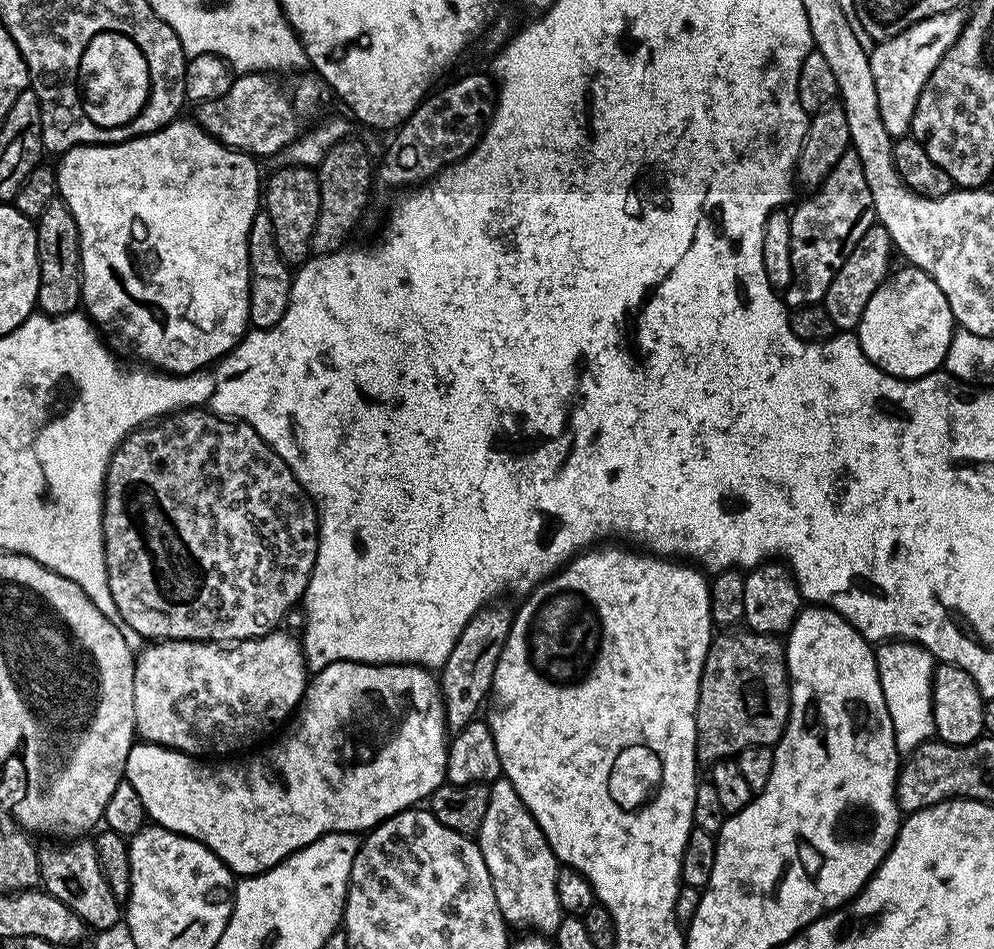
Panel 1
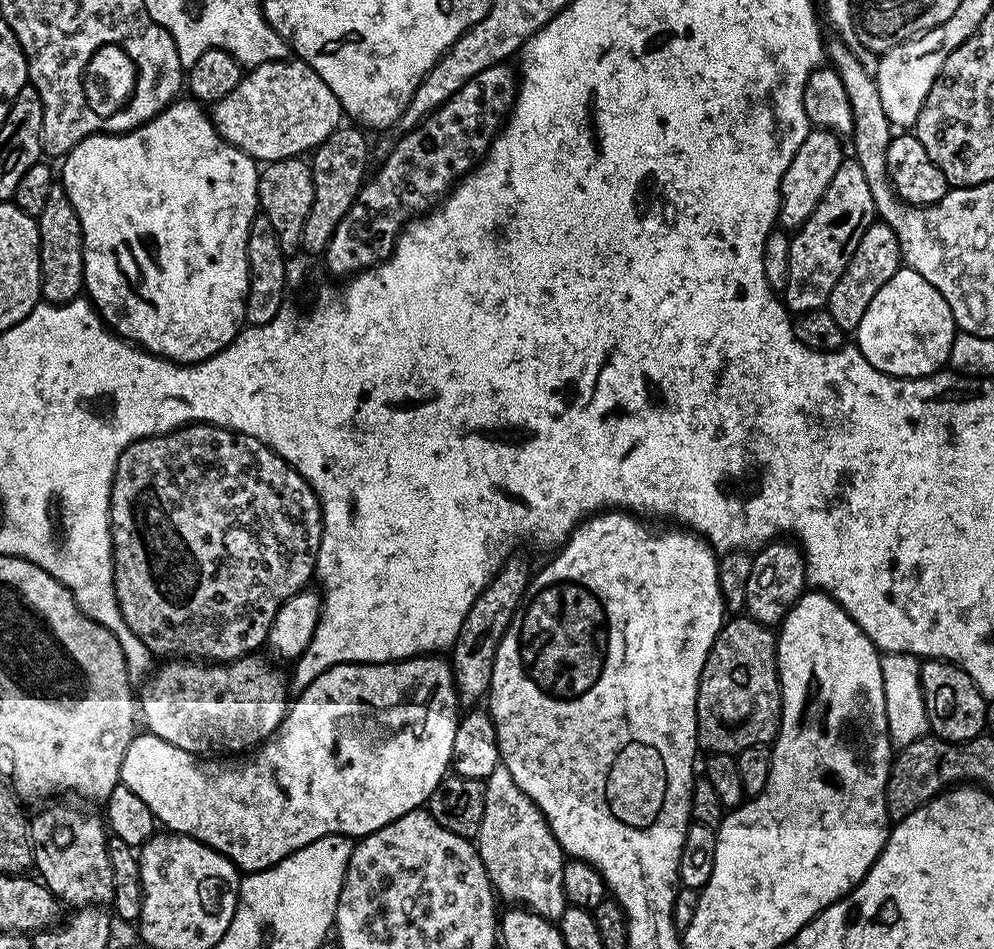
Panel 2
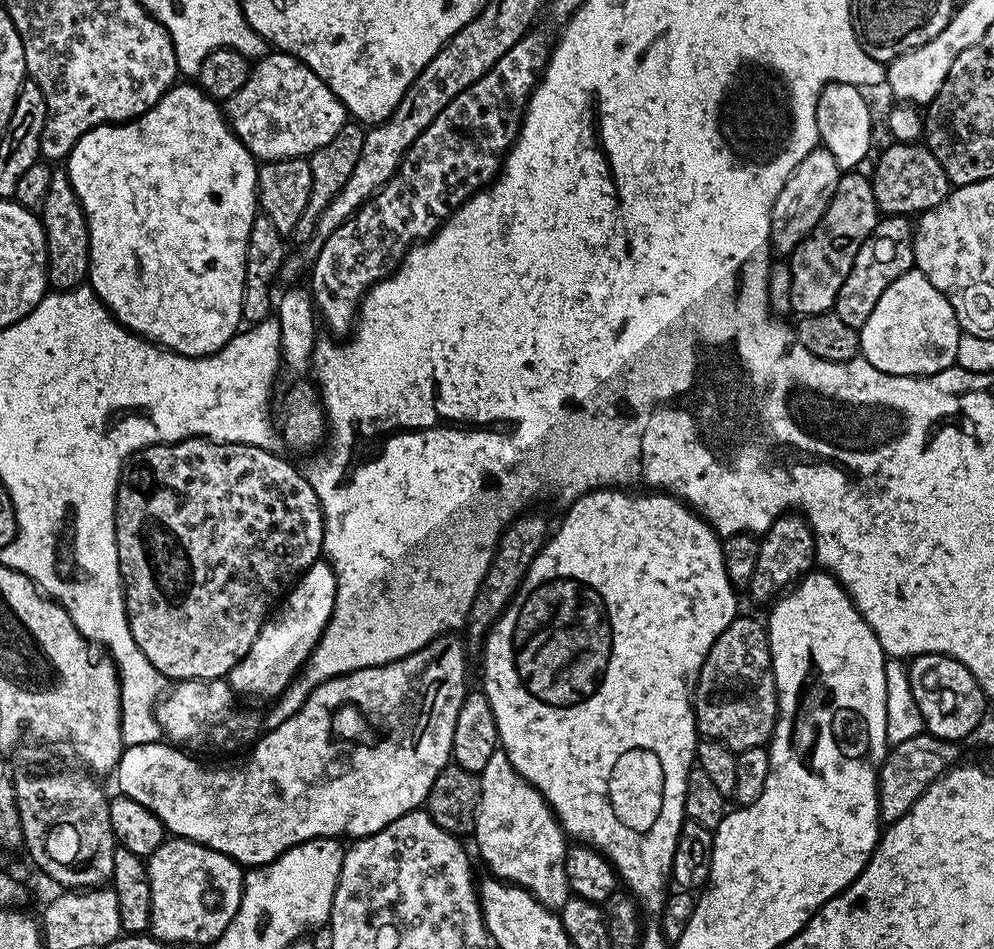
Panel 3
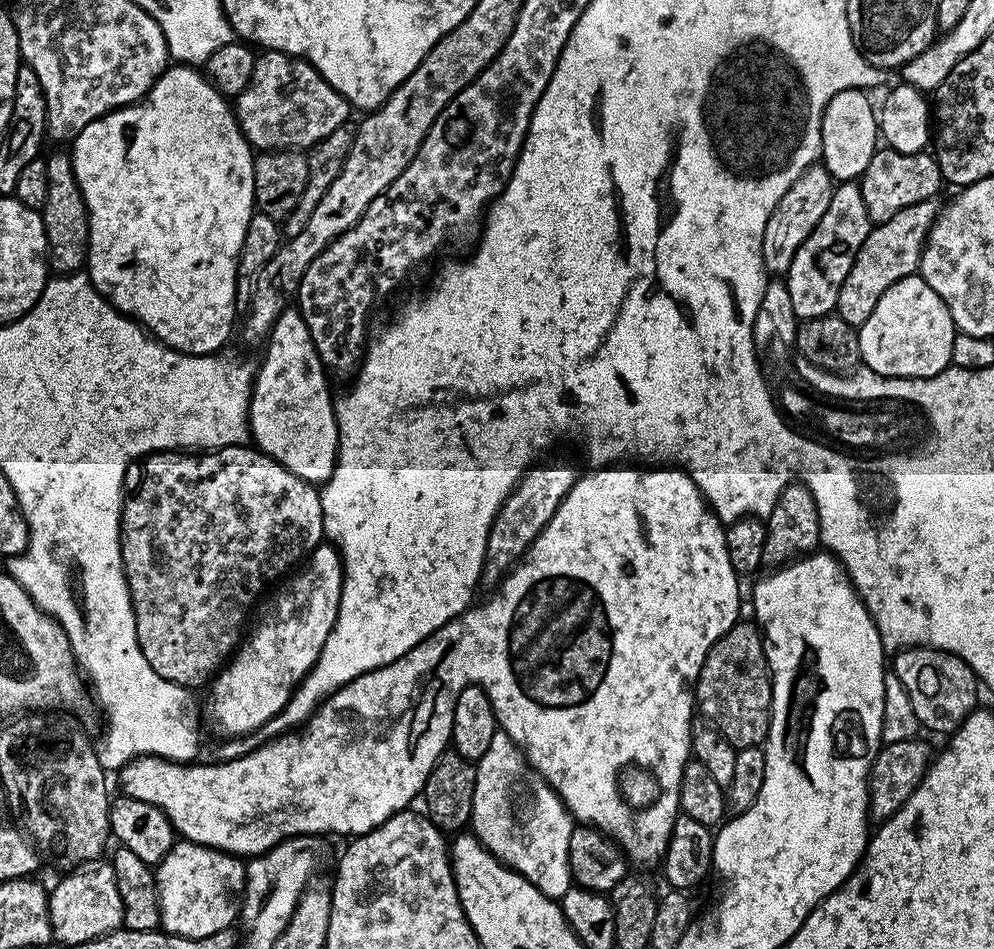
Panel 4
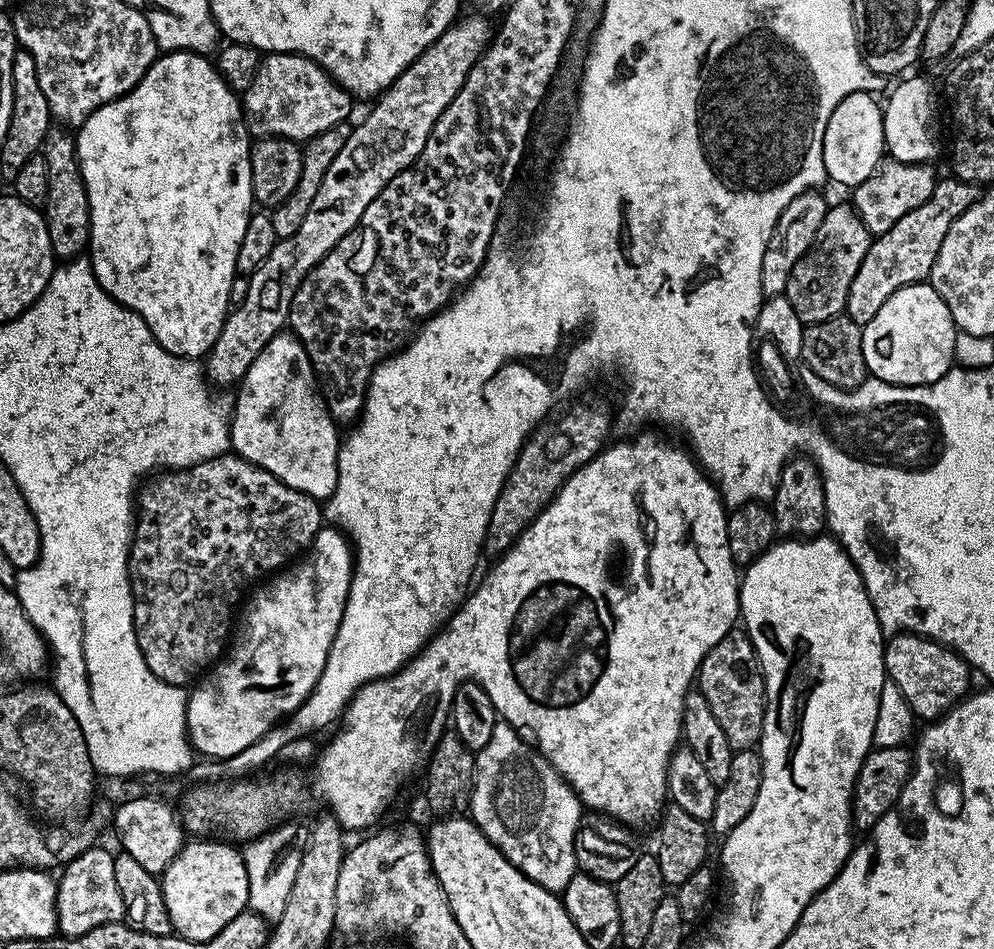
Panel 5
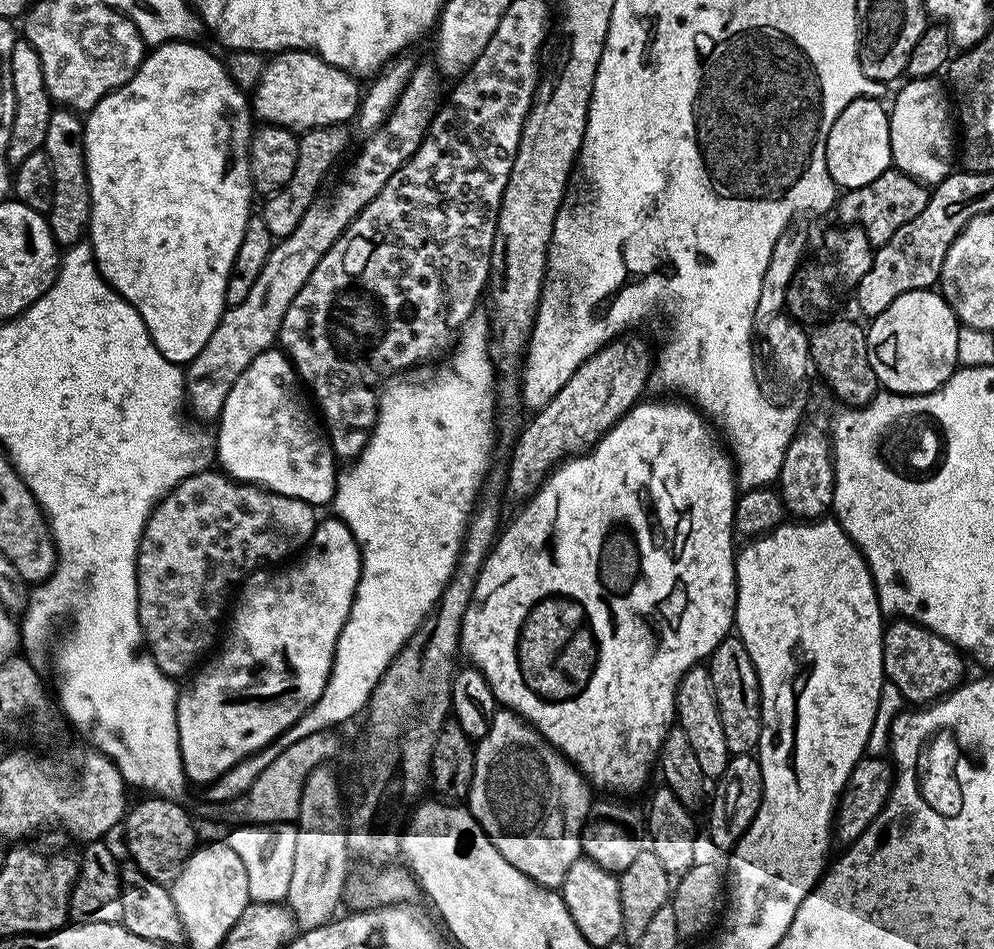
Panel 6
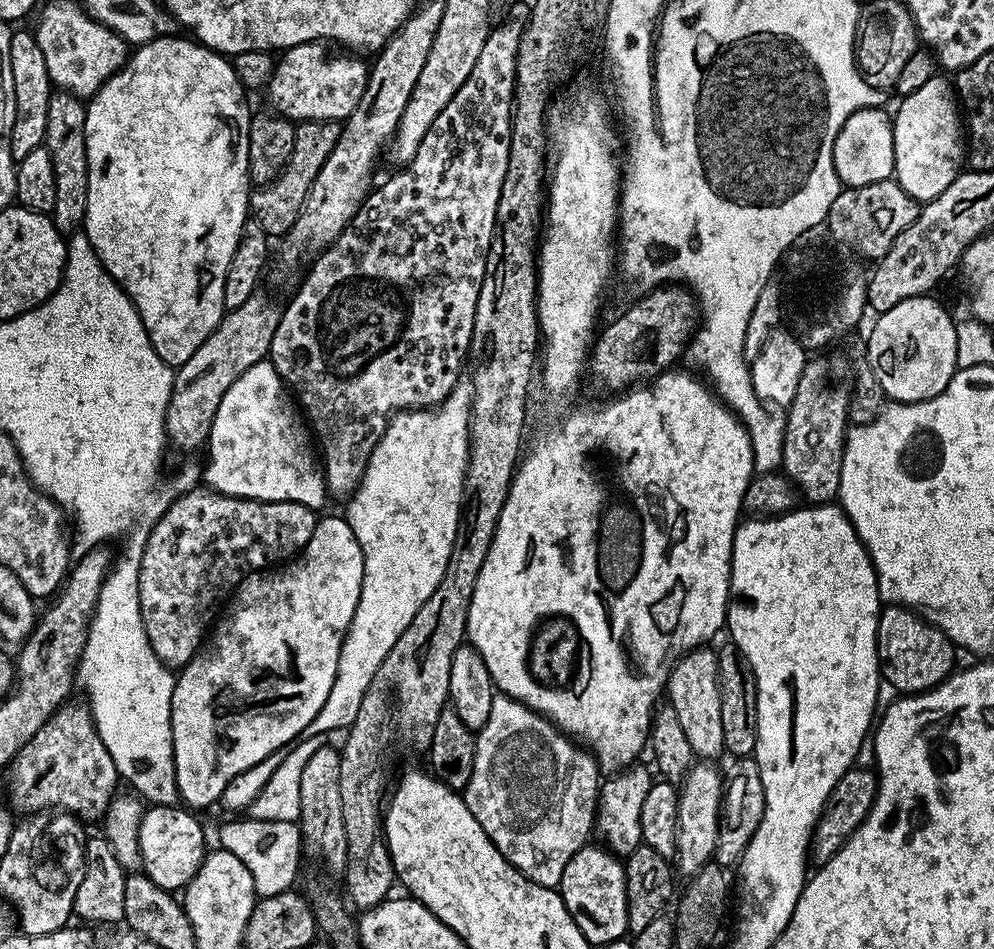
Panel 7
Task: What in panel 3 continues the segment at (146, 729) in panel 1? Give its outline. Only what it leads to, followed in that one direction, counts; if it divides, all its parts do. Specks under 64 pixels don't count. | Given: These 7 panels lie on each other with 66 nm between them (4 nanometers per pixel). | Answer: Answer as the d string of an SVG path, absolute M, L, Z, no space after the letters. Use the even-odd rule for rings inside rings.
M227 679L182 680L173 683L156 705L156 718L161 733L169 741L189 749L213 748L220 752L223 748L251 745L261 735L261 717L259 720L254 713L247 712L244 708L232 708L232 698L234 699L234 691Z

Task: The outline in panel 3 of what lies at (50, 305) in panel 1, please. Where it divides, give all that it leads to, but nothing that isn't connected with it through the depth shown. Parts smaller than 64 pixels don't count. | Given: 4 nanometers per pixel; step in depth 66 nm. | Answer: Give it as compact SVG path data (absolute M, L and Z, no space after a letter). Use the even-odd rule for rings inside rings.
M53 171L44 209L38 215L44 226L46 250L48 251L48 288L57 292L65 292L71 288L81 287L88 280L88 263L90 262L88 215L80 204L80 199L70 182L67 171Z

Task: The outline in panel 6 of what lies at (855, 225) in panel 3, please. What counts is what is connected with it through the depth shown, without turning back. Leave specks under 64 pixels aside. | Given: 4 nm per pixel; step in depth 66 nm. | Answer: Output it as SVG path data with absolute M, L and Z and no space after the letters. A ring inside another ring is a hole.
M839 226L832 228L824 236L820 244L820 257L817 260L805 259L794 274L790 286L786 290L784 307L787 315L801 322L820 322L831 317L836 303L844 295L855 293L858 282L866 270L872 265L874 246L861 228L855 226Z

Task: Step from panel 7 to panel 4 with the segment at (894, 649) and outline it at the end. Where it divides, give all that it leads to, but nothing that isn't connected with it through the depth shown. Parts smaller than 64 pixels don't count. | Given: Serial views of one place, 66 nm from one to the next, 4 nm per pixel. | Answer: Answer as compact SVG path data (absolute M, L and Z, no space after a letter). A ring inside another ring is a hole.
M901 648L891 657L890 670L910 694L910 706L914 706L921 729L951 734L970 713L977 711L978 681L974 670L954 654L937 648Z

